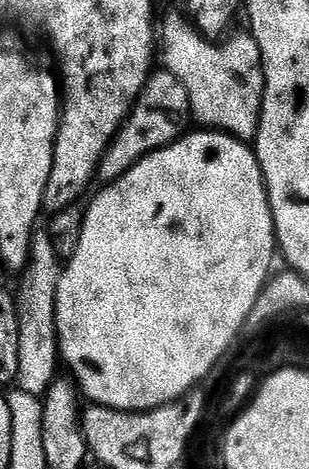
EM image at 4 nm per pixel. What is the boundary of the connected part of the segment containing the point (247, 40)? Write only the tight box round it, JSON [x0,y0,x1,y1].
[163,16,265,138]

